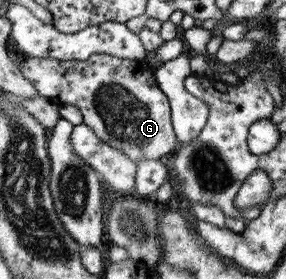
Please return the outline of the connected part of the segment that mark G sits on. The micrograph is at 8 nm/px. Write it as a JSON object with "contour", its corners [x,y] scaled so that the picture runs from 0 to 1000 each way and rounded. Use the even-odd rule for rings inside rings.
{"contour":[[[325,190],[290,219],[206,219],[171,204],[84,208],[66,240],[80,283],[94,283],[136,341],[199,373],[241,369],[266,384],[283,405],[283,434],[325,466],[339,498],[395,534],[416,534],[465,588],[479,591],[500,570],[570,573],[612,538],[619,513],[598,455],[591,362],[549,312],[528,240],[500,215],[451,219],[388,204],[374,190]]]}

